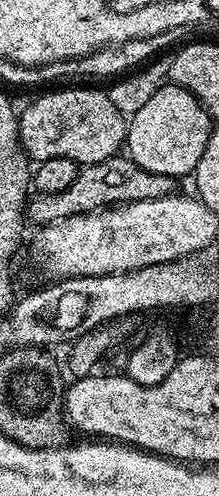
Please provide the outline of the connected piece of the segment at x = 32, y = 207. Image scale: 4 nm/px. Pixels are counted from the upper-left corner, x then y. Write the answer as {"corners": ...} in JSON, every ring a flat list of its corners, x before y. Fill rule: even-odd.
{"corners":[[117,155,102,163,86,165,78,171,78,179,66,189,57,193,37,192,26,206,26,217,36,227,52,225,74,215,95,213,105,207,129,205,132,201,149,201,171,197,177,192,177,178,170,175,154,175,154,171,146,171,146,167,138,167,131,157]]}

